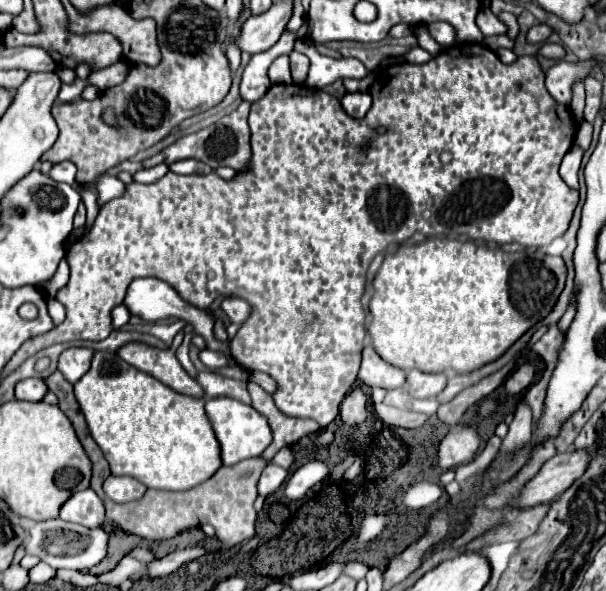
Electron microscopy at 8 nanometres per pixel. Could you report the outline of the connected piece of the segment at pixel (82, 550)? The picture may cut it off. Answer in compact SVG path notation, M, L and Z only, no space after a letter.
M60 518L38 522L30 530L30 542L26 546L28 554L38 556L42 562L52 568L72 568L72 570L90 570L106 556L108 534L102 528L86 528L80 524L68 524Z

